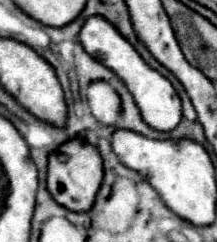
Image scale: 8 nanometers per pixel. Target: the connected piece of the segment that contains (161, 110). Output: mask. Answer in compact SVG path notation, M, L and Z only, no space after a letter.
M90 16L84 22L80 30L80 44L90 56L94 56L98 62L102 62L104 66L108 66L118 74L118 78L126 84L126 88L134 96L136 106L140 108L142 118L148 126L154 126L154 130L164 130L164 132L178 126L182 118L182 104L170 80L164 78L160 72L156 72L152 66L148 66L144 58L136 52L136 48L104 16Z

